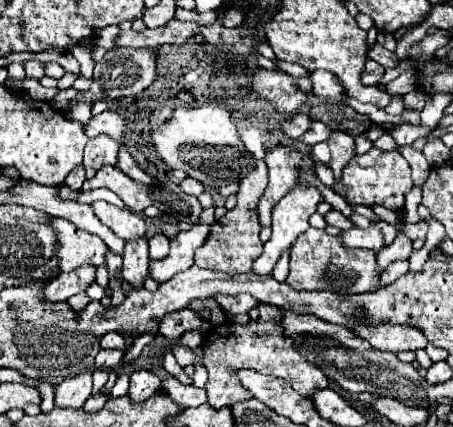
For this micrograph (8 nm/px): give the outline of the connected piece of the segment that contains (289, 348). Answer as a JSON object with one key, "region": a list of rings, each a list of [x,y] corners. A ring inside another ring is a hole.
{"region":[[[259,305],[259,321],[249,321],[247,325],[239,323],[223,323],[217,327],[211,327],[205,335],[203,343],[203,367],[209,373],[205,391],[207,391],[207,403],[213,409],[231,407],[239,401],[247,401],[253,395],[249,395],[237,377],[239,369],[253,369],[271,377],[285,379],[291,387],[295,387],[297,393],[303,397],[311,397],[313,393],[331,387],[329,377],[317,369],[313,363],[301,357],[295,343],[283,335],[283,327],[279,321],[283,319],[283,311],[271,305]]]}

